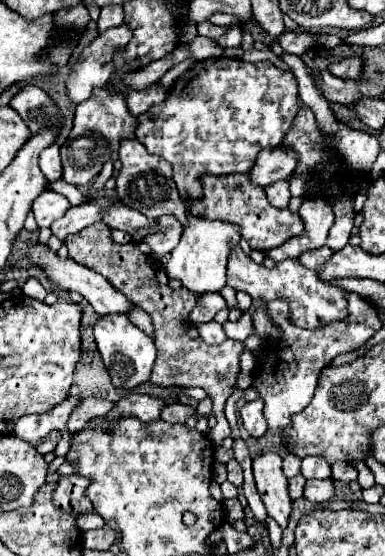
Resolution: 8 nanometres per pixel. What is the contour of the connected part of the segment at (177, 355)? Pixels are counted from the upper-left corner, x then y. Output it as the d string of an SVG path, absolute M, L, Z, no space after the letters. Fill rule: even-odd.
M104 222L92 224L80 230L78 234L68 236L64 244L68 246L72 260L102 274L118 292L122 292L130 302L134 302L136 306L140 306L144 312L150 314L154 322L154 330L156 330L156 348L158 348L158 356L154 362L150 382L156 386L178 386L178 388L200 386L204 388L214 402L214 414L218 420L218 424L210 430L210 440L214 442L214 446L220 446L222 440L230 436L230 426L228 426L228 420L224 418L224 404L228 396L234 392L232 386L236 384L236 376L240 372L238 358L240 358L244 344L236 340L226 340L224 344L208 346L200 338L192 340L186 328L182 326L182 320L188 318L190 310L196 306L198 296L186 288L180 288L180 290L168 288L164 266L158 260L140 254L138 260L134 262L136 244L134 242L116 244L110 236L110 228Z

